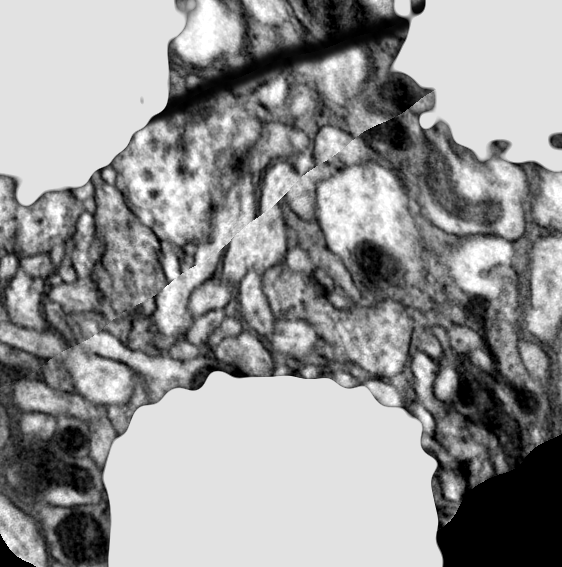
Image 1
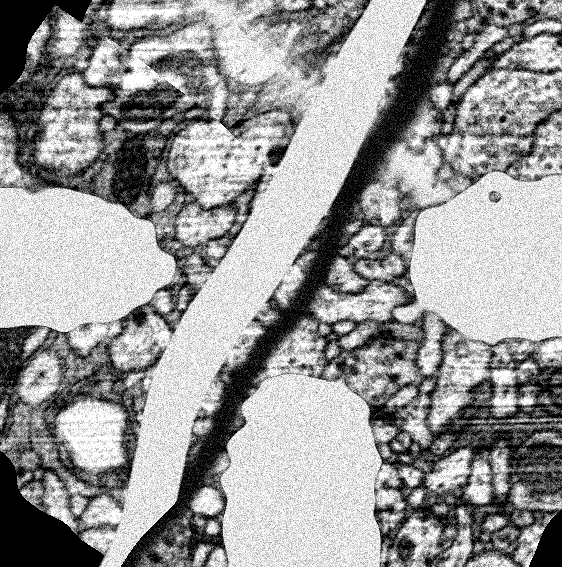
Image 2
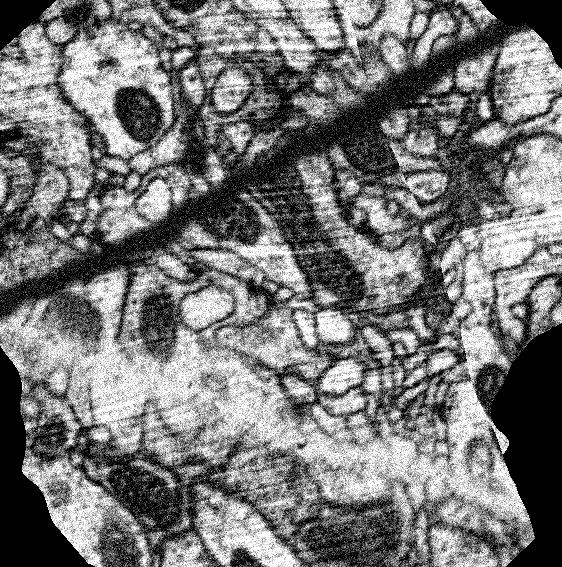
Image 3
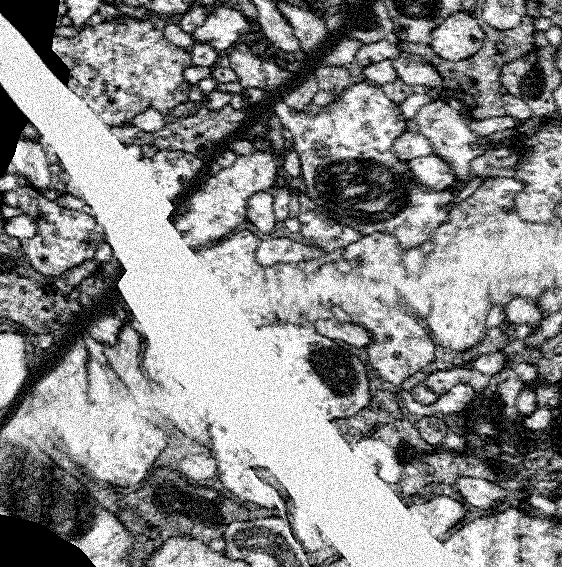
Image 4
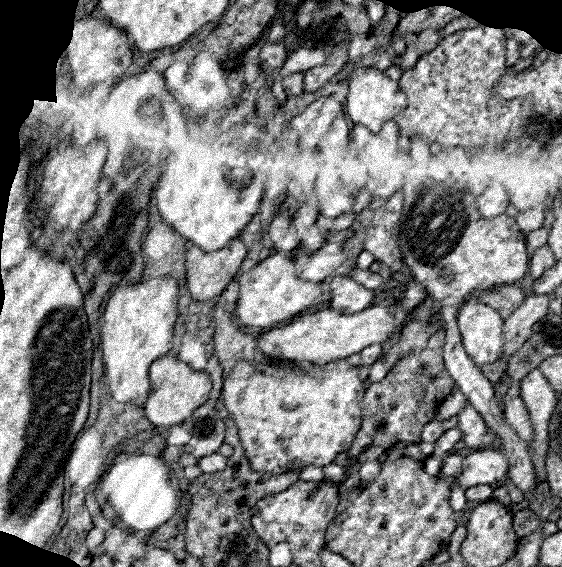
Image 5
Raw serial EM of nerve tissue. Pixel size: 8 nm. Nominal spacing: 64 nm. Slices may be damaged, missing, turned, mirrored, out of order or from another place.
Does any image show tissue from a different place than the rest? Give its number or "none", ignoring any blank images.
3

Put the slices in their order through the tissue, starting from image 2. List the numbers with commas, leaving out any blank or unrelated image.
2, 1, 4, 5

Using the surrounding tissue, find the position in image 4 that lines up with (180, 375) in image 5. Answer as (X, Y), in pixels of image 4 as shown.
(77, 380)

